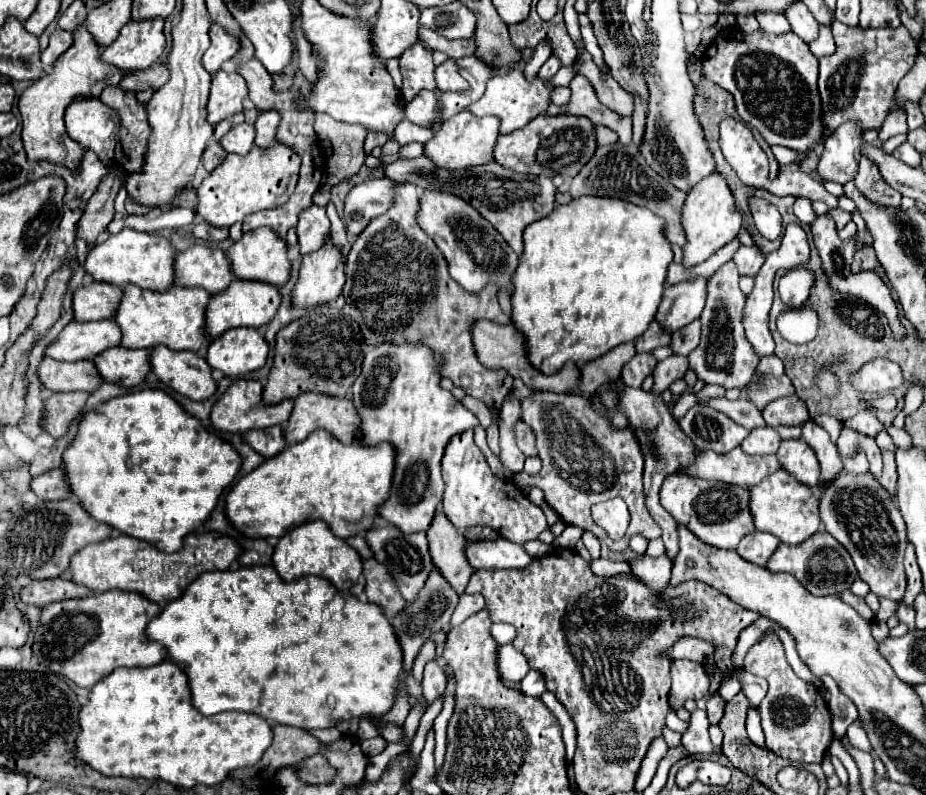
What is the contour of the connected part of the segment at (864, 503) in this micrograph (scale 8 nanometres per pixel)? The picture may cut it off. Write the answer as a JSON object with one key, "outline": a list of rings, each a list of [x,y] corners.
{"outline":[[[842,472],[830,482],[820,496],[820,518],[826,530],[850,552],[860,578],[878,596],[900,600],[906,590],[904,574],[904,548],[906,548],[906,526],[892,502],[892,496],[880,486],[870,474],[852,476]]]}

